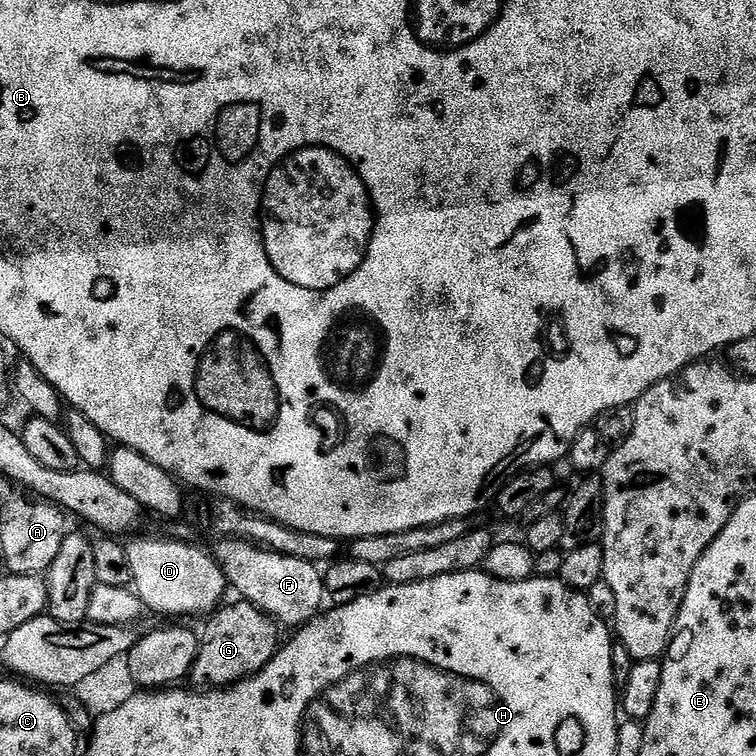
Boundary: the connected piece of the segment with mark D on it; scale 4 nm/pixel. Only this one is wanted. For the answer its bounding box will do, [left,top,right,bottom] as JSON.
[126,536,230,616]

